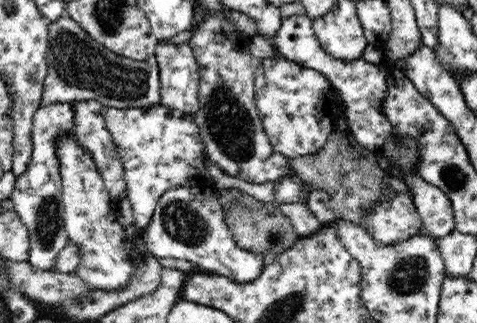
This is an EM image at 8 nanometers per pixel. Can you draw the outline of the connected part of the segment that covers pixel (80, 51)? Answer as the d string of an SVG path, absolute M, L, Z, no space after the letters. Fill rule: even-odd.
M47 17L44 19L48 26L48 74L40 106L87 100L99 102L105 108L117 109L161 105L160 69L155 56L147 60L124 58L91 39L71 17L54 21L49 21Z

